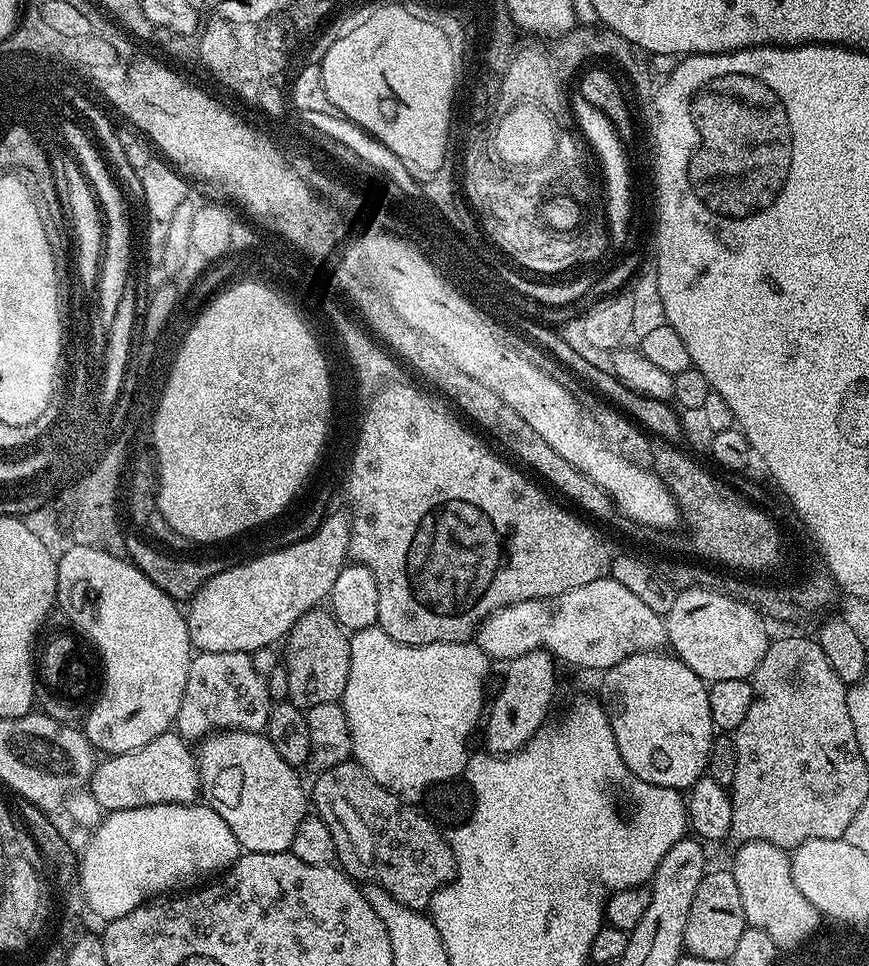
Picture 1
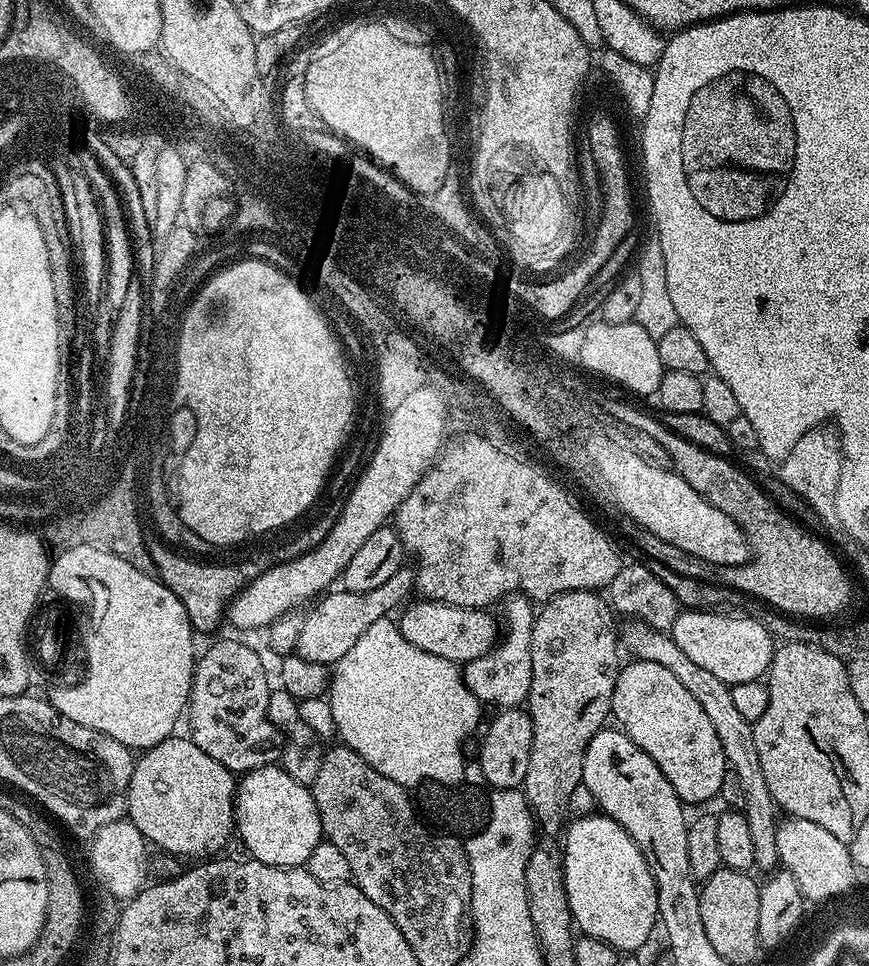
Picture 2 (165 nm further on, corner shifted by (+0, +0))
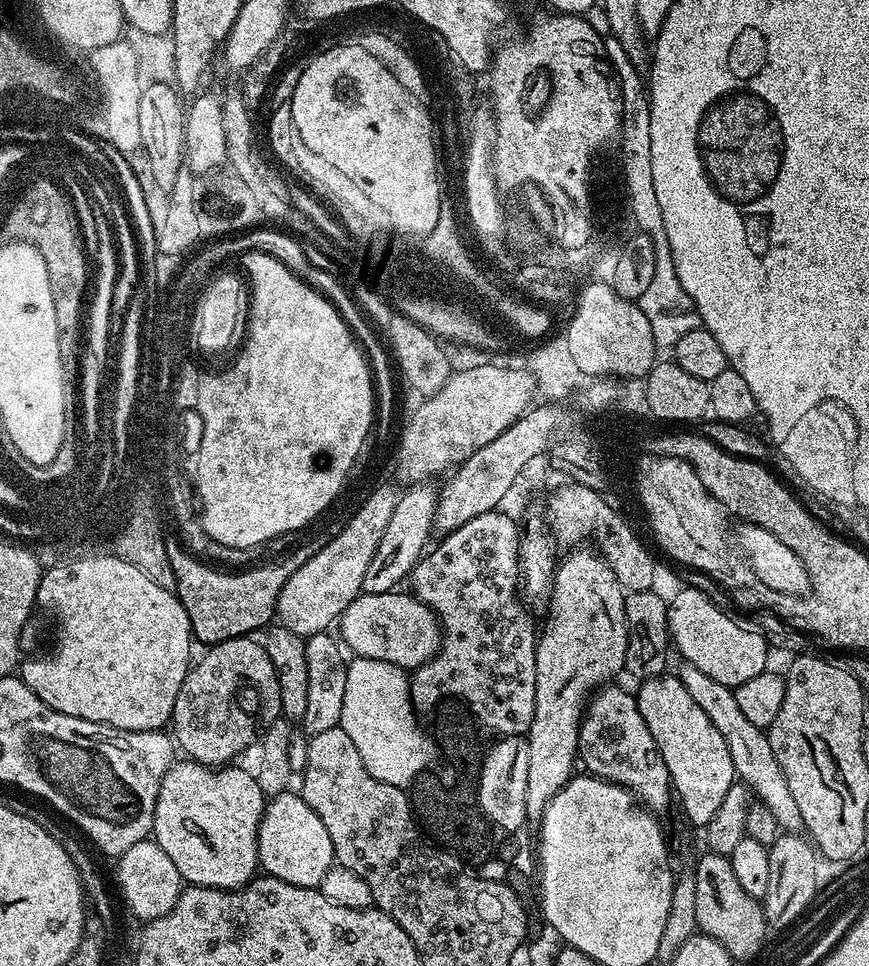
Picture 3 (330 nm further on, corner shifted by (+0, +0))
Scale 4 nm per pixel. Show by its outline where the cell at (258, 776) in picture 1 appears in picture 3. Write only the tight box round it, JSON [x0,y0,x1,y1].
[258,791,335,888]

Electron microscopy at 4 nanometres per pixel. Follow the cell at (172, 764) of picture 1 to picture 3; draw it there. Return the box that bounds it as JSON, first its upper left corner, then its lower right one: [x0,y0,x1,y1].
[152,758,265,888]

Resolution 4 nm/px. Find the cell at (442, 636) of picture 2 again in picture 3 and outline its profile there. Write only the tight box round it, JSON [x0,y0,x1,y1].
[338,592,442,670]

